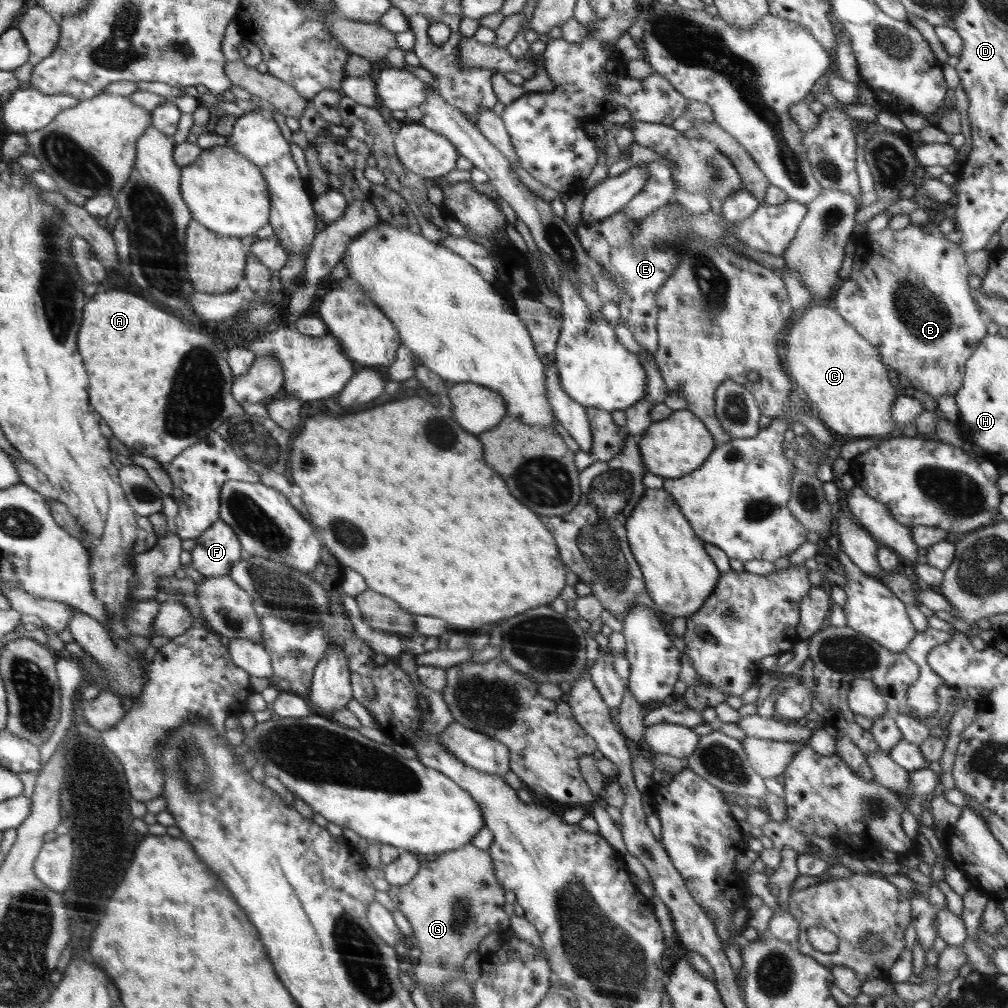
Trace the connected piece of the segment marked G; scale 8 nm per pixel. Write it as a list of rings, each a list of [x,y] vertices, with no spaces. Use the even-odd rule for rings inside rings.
[[[472,843],[453,851],[444,851],[434,861],[422,862],[420,870],[408,884],[392,884],[387,893],[394,906],[406,916],[412,925],[417,945],[411,949],[416,967],[415,980],[424,988],[441,988],[451,978],[463,972],[462,963],[473,950],[478,950],[480,942],[493,932],[503,933],[510,927],[509,917],[504,911],[505,890],[498,884],[492,857],[487,850],[477,848]]]

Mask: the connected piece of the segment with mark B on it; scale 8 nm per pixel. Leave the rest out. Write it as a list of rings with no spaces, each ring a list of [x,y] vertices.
[[[911,223],[898,231],[884,228],[880,232],[862,232],[856,236],[852,276],[836,289],[832,305],[860,336],[878,348],[882,362],[888,368],[906,376],[913,390],[922,390],[938,399],[958,392],[967,360],[988,332],[985,317],[970,293],[970,273],[962,249],[958,244],[949,242],[936,225],[933,225],[930,235],[923,233],[923,227]]]

